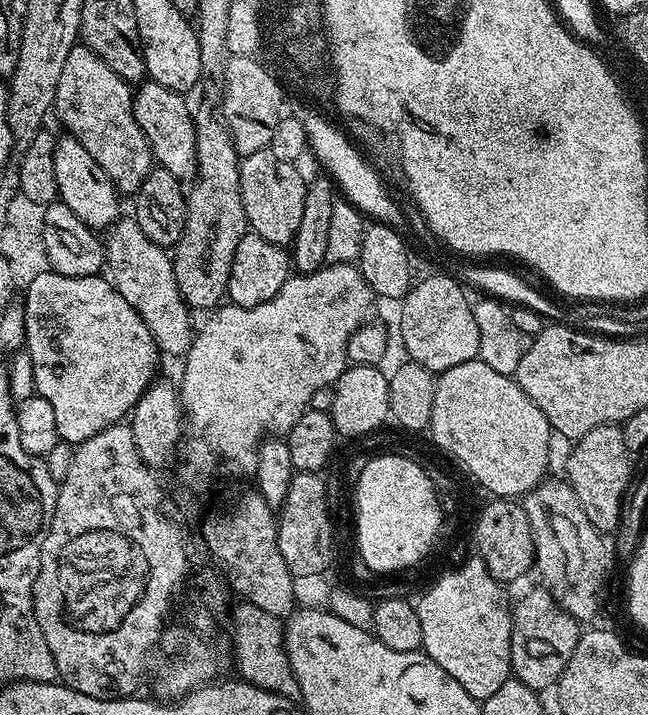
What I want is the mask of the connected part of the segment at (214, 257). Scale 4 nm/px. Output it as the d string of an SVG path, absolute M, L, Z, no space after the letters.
M197 111L194 119L198 175L191 185L193 188L189 187L186 192L186 222L182 238L171 253L171 258L178 290L189 309L212 310L225 299L234 250L238 250L238 242L242 242L250 227L240 197L242 157L232 144L232 133L219 115L211 116L208 112Z

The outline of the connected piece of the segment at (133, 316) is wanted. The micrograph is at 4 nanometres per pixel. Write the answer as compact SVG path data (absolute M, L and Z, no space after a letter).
M49 270L40 274L38 278L34 279L34 282L30 282L23 296L22 307L24 309L24 321L26 322L24 343L34 370L34 382L36 383L34 392L35 395L46 398L46 402L50 402L50 407L53 408L58 421L58 434L61 441L75 446L81 444L86 438L94 438L94 434L106 430L111 424L121 423L131 413L132 407L142 398L142 394L148 388L148 385L153 383L155 376L152 375L156 372L156 356L158 357L154 338L150 334L146 322L142 322L142 318L137 314L134 306L130 306L111 281L100 274L90 277L67 277L64 274Z

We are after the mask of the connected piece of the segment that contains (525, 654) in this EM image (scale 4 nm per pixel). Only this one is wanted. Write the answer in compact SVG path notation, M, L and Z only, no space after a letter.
M536 586L512 608L512 676L535 690L555 685L578 646L581 631L577 620L563 612L543 586Z

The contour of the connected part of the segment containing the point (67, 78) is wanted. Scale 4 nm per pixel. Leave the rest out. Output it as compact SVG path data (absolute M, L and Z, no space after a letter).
M77 46L66 54L66 66L62 66L62 78L58 78L56 87L54 116L64 123L63 131L67 135L86 146L90 158L106 170L120 194L137 192L154 167L152 147L134 118L133 95L130 84L90 49Z

